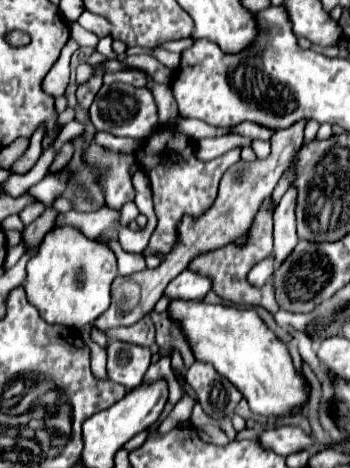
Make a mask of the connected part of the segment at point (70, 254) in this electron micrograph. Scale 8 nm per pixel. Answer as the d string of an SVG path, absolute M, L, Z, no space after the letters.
M58 226L44 236L38 256L26 266L24 292L48 324L80 330L110 306L110 284L116 274L116 256L106 244L86 238L74 226Z

